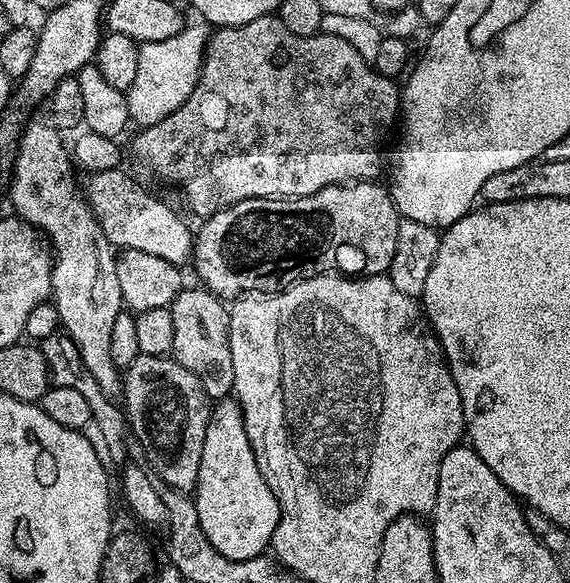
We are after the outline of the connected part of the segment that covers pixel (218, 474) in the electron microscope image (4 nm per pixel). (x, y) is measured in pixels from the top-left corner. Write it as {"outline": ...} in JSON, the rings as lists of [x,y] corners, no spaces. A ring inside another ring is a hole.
{"outline":[[[225,397],[211,408],[206,441],[202,445],[202,465],[198,469],[198,481],[194,492],[198,521],[209,545],[221,560],[231,561],[237,565],[248,559],[261,558],[265,554],[264,550],[269,550],[272,534],[280,520],[280,503],[268,485],[257,448],[254,443],[252,448],[252,443],[248,440],[248,427],[244,424],[244,415],[240,412],[239,406],[241,407],[241,404],[235,398]]]}

